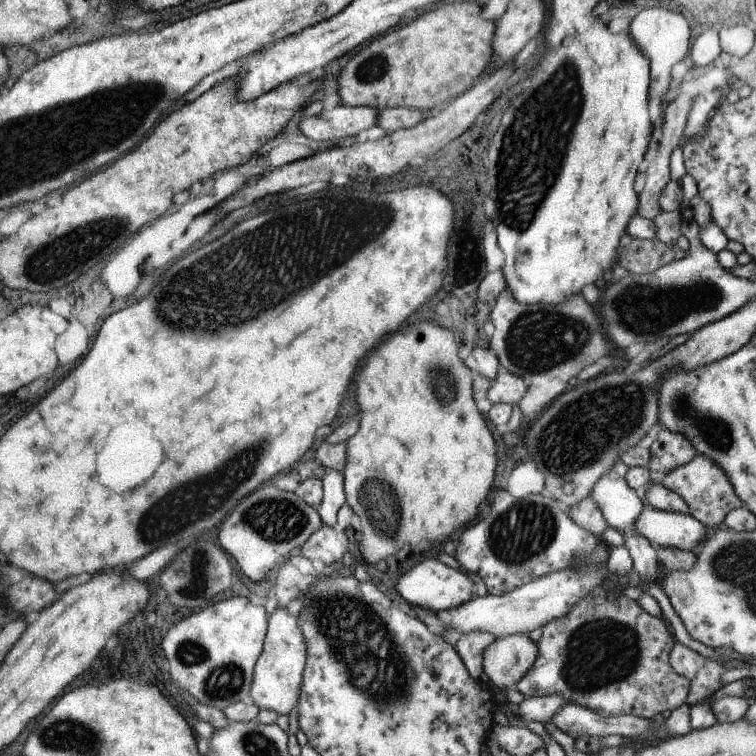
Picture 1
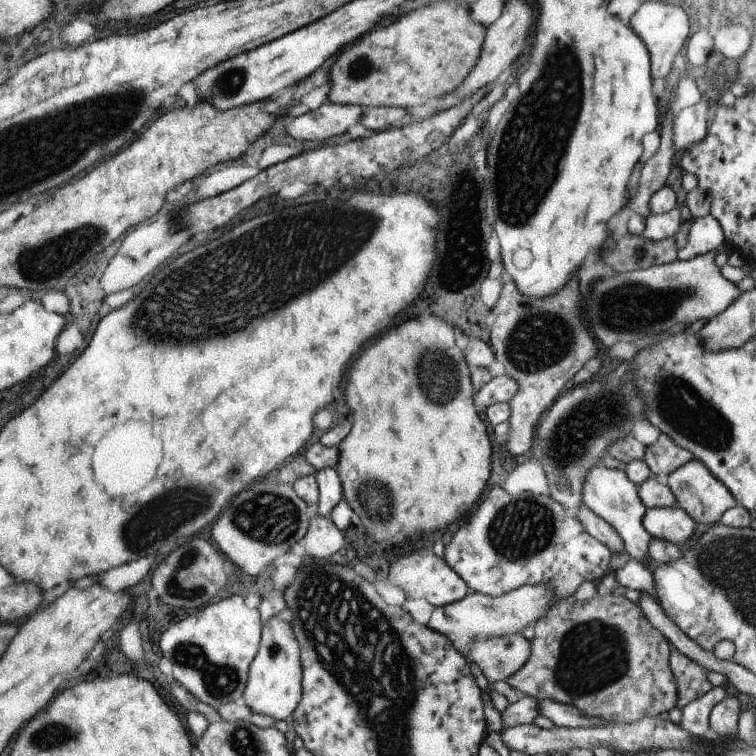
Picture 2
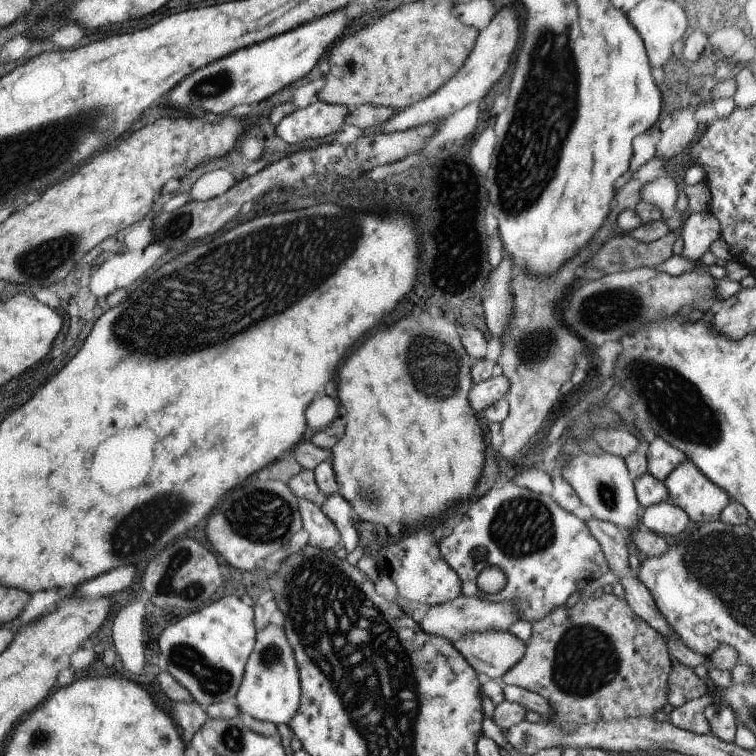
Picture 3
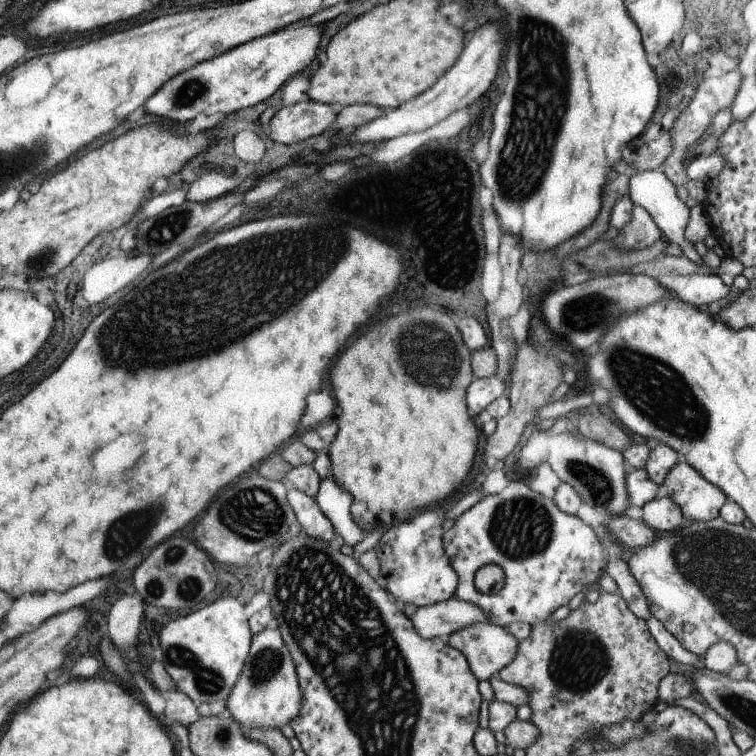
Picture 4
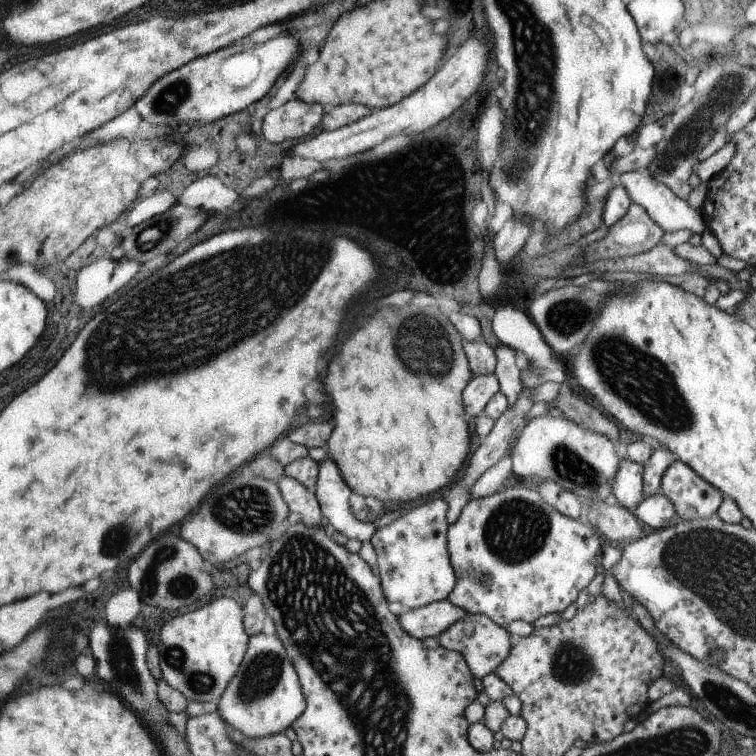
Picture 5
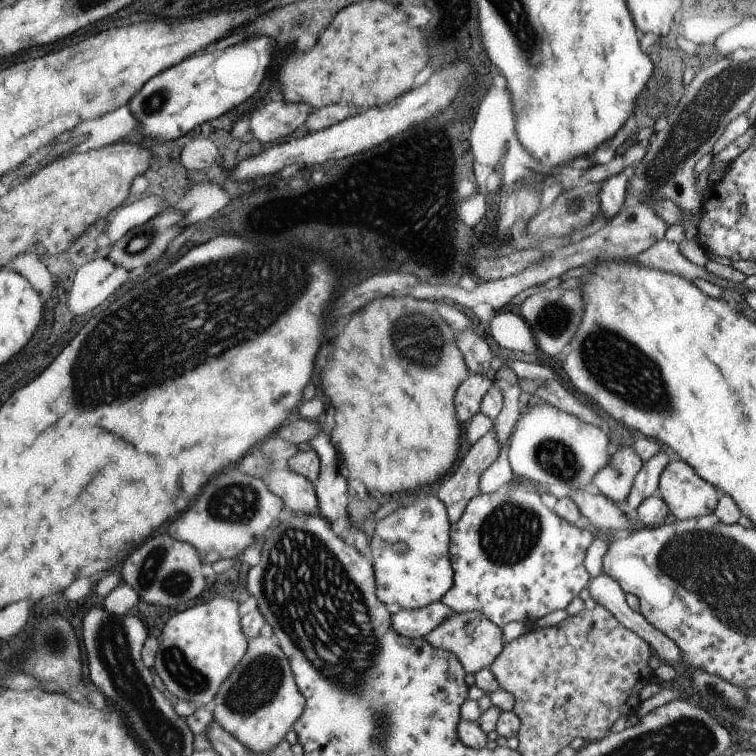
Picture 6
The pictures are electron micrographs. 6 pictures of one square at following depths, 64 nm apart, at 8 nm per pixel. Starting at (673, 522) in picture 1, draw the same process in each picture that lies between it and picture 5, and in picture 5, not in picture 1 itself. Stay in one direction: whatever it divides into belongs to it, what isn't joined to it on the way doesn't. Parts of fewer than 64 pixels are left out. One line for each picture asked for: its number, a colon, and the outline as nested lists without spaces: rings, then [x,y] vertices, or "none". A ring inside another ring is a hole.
2: [[[673,506],[673,508],[647,508],[641,524],[651,534],[651,538],[665,540],[671,544],[687,542],[699,530],[699,526],[689,518],[689,514],[677,506]]]
3: [[[669,500],[645,508],[641,520],[651,532],[659,536],[675,536],[675,534],[681,534],[685,528],[691,528],[691,522],[685,510],[671,504]]]
4: [[[663,494],[649,500],[641,508],[641,520],[645,526],[649,526],[651,530],[657,530],[657,532],[673,532],[675,528],[685,524],[679,506],[673,500],[665,498]]]
5: [[[657,494],[657,496],[649,496],[633,508],[635,510],[635,516],[641,524],[645,526],[651,526],[651,528],[665,528],[667,524],[673,524],[677,520],[677,514],[673,510],[673,502],[669,502],[669,498]]]

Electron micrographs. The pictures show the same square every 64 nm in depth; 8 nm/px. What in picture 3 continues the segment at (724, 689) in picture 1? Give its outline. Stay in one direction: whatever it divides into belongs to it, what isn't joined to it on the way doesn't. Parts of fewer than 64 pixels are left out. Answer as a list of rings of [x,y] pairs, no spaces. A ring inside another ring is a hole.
[[[703,694],[701,698],[689,700],[679,708],[667,708],[665,722],[669,722],[673,728],[681,728],[681,730],[691,732],[691,734],[709,736],[711,728],[709,728],[709,722],[705,720],[703,710],[711,704],[713,704],[713,694]]]

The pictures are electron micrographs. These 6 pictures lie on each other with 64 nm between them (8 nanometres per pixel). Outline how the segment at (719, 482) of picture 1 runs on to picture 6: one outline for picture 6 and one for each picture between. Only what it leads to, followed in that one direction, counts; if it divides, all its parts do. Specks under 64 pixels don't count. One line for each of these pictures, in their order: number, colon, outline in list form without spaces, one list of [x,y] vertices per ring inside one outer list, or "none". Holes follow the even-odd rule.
2: [[[693,458],[667,476],[667,486],[675,498],[677,508],[683,508],[699,528],[717,524],[721,520],[723,512],[729,510],[731,506],[735,506],[733,496],[723,488],[723,484],[717,478],[713,478],[699,460],[693,460]]]
3: [[[689,460],[679,464],[665,480],[663,480],[669,502],[685,510],[691,524],[717,522],[721,510],[729,504],[725,492],[705,478]]]
4: [[[683,460],[667,472],[661,490],[665,498],[679,506],[685,522],[711,522],[727,502],[717,486],[709,484]]]
5: [[[675,460],[661,478],[661,496],[673,502],[677,520],[693,522],[713,516],[723,502],[723,494],[699,478],[685,462]]]
6: [[[671,458],[663,468],[657,494],[667,504],[671,520],[681,522],[713,514],[719,500],[715,486],[679,458]]]

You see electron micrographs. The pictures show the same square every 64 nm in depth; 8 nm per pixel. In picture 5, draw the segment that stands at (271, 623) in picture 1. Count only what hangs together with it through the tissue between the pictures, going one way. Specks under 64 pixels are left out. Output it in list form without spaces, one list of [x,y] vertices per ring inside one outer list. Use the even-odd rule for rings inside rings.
[[[257,634],[249,638],[245,656],[215,706],[215,712],[221,716],[227,728],[243,734],[249,740],[263,740],[283,734],[303,714],[305,696],[301,692],[297,672],[275,634]]]

